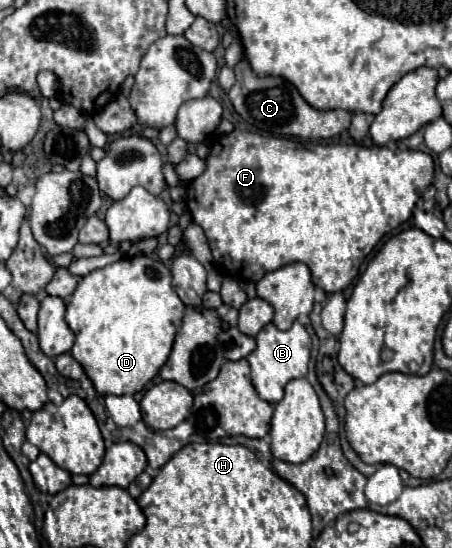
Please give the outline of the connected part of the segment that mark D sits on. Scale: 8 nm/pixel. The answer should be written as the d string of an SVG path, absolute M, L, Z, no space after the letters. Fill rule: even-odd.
M147 255L123 257L85 275L67 303L67 325L75 333L73 357L101 395L141 391L167 361L185 305L171 287L171 271Z

